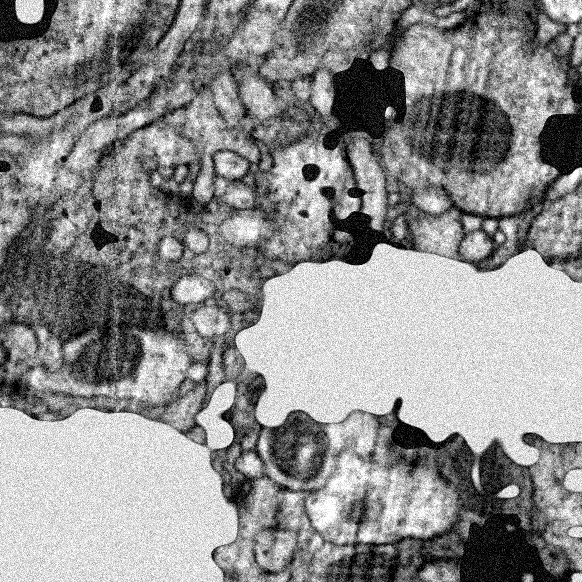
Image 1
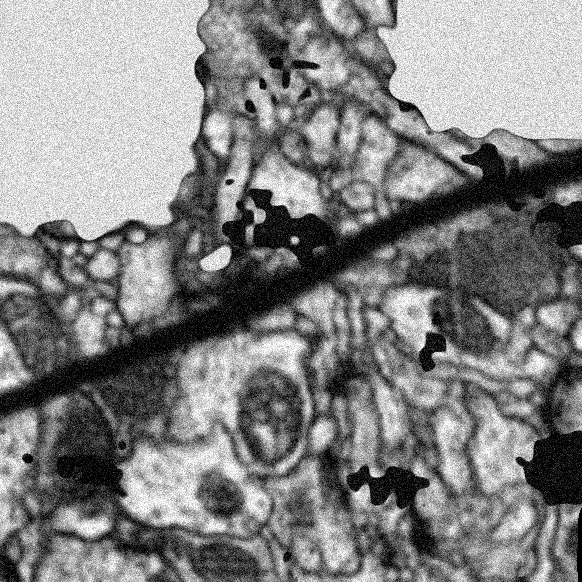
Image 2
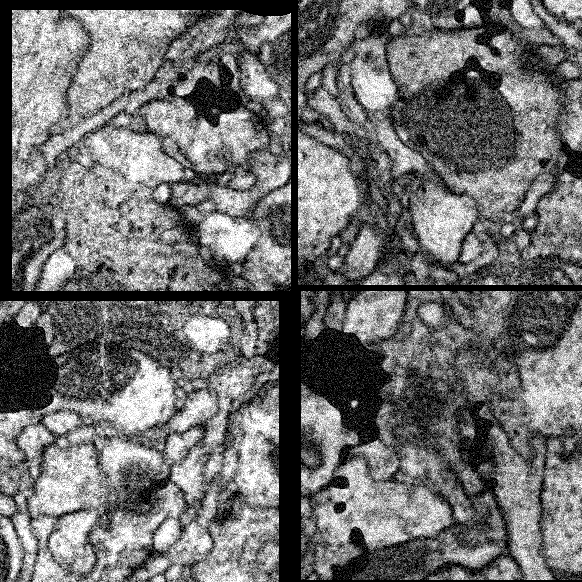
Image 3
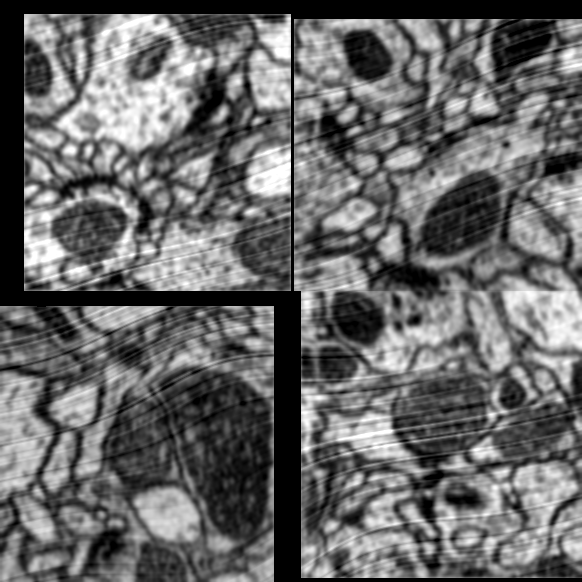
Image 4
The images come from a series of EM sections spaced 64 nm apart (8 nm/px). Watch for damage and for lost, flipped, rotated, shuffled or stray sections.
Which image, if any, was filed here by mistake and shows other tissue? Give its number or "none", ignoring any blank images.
4

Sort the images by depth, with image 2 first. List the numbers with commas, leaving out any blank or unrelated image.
2, 1, 3

